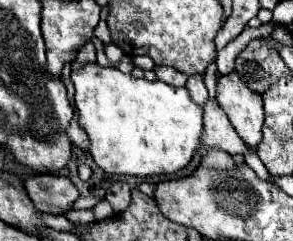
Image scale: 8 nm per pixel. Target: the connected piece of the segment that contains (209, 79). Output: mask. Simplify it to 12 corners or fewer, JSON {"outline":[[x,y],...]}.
{"outline":[[215,64],[209,66],[204,76],[210,99],[216,96]]}

